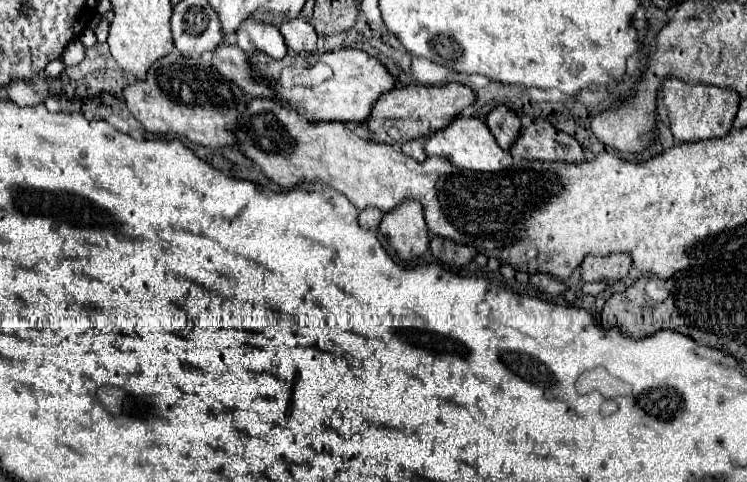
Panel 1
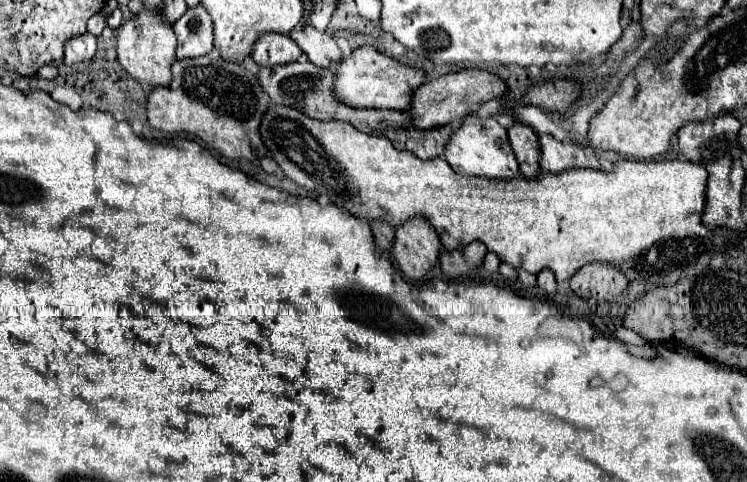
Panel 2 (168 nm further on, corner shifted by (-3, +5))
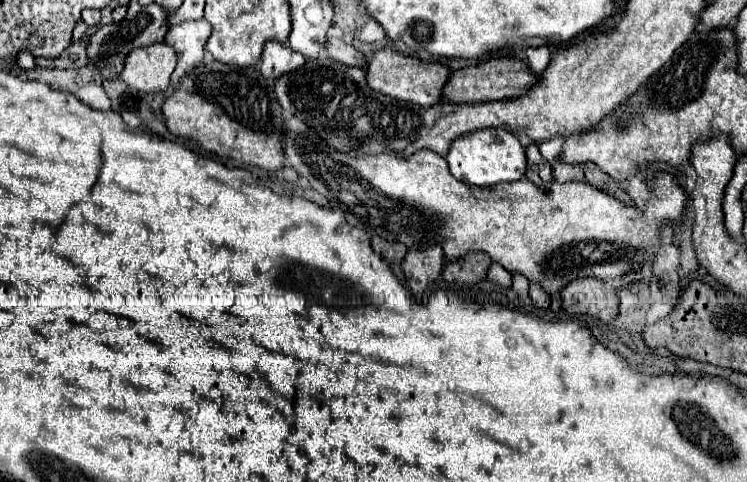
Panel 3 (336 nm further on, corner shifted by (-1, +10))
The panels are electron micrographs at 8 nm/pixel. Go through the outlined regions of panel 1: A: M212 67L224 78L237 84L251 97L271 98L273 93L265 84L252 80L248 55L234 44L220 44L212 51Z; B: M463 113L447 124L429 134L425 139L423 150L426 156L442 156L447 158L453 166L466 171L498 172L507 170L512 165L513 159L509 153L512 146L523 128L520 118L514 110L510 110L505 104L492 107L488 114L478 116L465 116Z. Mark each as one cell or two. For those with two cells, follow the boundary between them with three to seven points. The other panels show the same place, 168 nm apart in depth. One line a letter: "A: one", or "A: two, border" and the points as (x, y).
A: one
B: two, border (484, 116), (484, 124), (495, 141), (508, 151)

